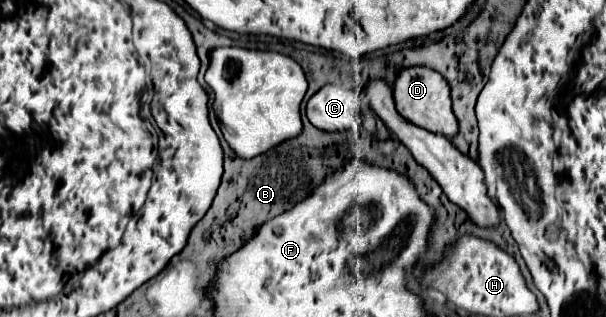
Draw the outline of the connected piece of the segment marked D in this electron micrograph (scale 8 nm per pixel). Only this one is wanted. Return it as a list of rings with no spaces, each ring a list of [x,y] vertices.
[[[421,66],[401,70],[395,80],[395,86],[393,86],[393,98],[397,104],[397,112],[405,120],[409,120],[429,132],[441,134],[445,138],[457,136],[457,118],[453,116],[453,110],[451,110],[449,84],[443,80],[443,76],[439,72],[435,72],[431,68],[421,68]]]

